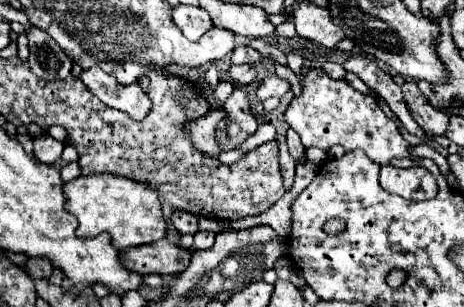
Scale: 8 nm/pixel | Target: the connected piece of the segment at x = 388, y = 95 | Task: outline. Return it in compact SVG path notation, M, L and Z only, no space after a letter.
M352 55L348 57L342 67L354 75L358 75L366 85L370 85L372 89L376 89L380 93L380 97L386 99L386 103L390 105L390 109L396 113L396 117L406 125L406 129L412 133L412 135L418 135L422 139L428 139L424 135L424 131L420 127L416 127L410 111L406 109L404 105L404 99L402 99L402 91L400 87L392 81L392 77L388 73L384 73L376 61L368 59L368 57L362 57L362 55Z

